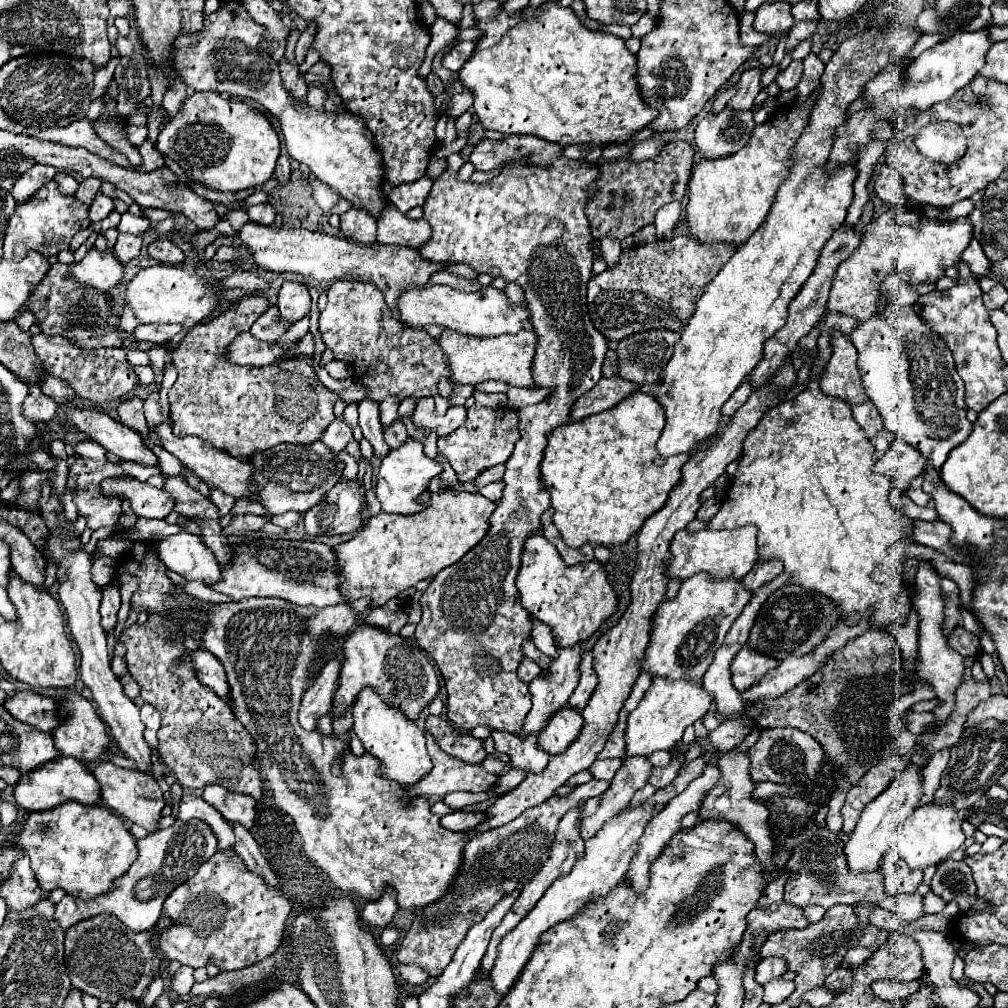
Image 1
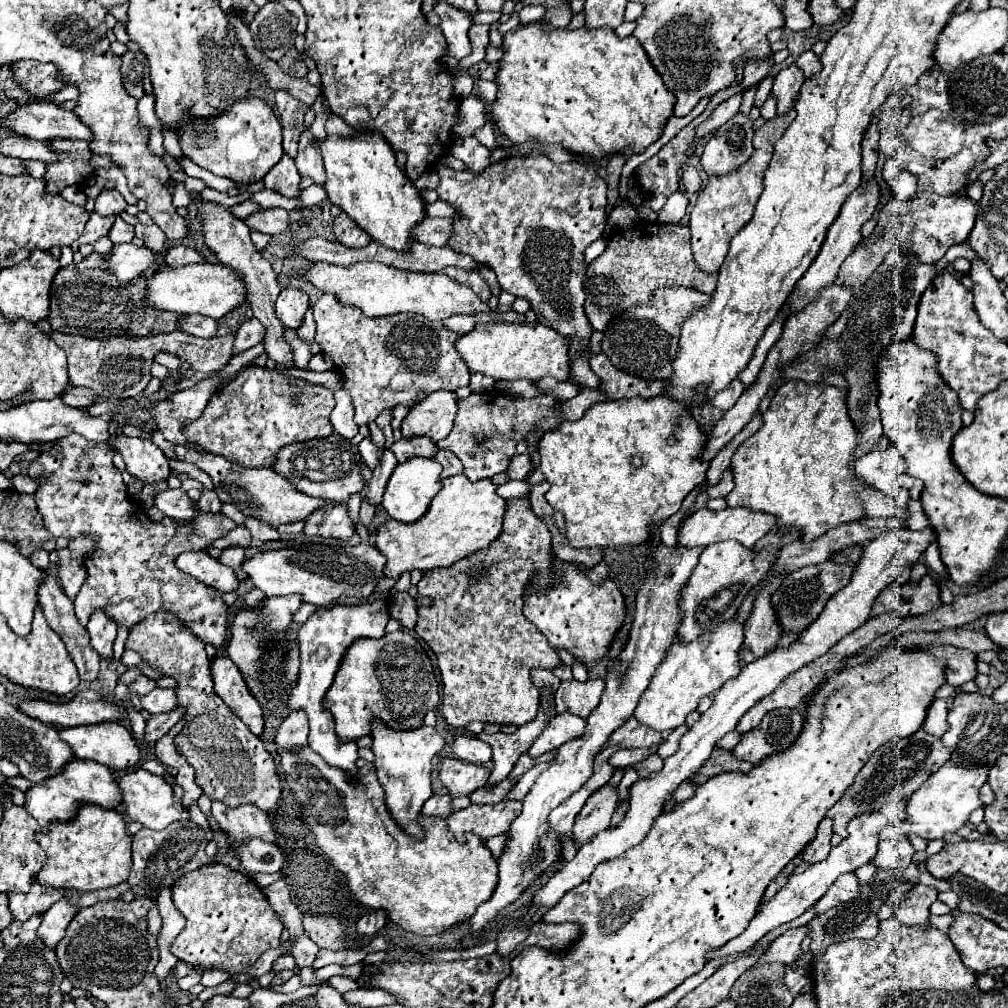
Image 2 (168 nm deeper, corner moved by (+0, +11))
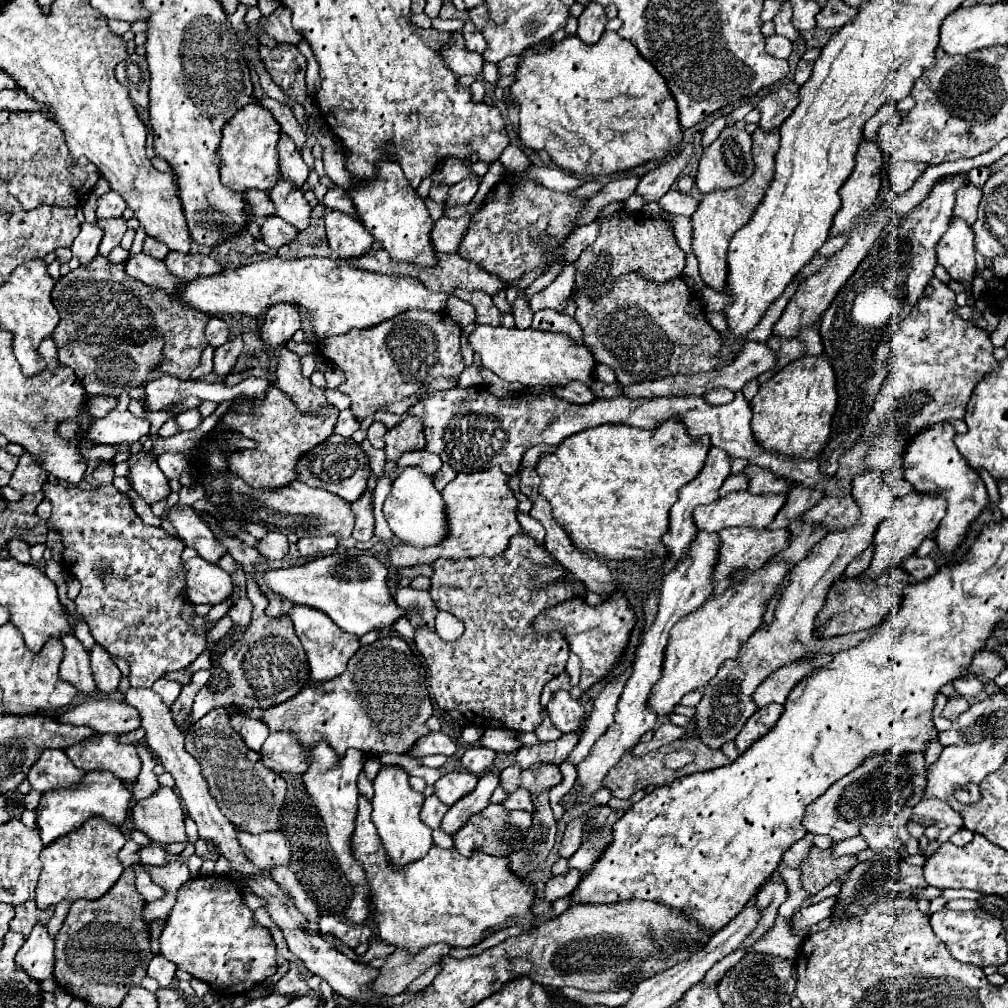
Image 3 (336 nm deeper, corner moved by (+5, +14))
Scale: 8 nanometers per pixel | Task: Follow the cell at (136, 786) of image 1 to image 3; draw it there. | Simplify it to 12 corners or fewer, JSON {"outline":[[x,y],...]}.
{"outline":[[172,788],[140,800],[130,816],[154,842],[186,840]]}

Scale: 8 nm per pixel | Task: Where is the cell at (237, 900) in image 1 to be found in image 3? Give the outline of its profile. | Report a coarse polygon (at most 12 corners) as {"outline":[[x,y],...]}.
{"outline":[[232,882],[178,890],[160,954],[218,994],[278,972]]}

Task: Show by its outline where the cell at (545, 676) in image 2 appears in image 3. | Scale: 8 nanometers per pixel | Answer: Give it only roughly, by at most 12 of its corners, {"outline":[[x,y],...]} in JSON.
{"outline":[[548,714],[536,730],[540,742],[558,740],[562,732],[548,720]]}

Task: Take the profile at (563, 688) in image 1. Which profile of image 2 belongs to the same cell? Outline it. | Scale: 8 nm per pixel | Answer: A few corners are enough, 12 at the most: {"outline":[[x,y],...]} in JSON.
{"outline":[[551,689],[541,691],[537,717],[511,735],[479,737],[493,749],[487,785],[505,779],[521,753],[549,725]]}

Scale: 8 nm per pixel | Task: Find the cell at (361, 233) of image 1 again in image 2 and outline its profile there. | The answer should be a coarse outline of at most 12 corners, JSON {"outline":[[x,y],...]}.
{"outline":[[349,215],[335,217],[337,241],[365,247],[371,237]]}

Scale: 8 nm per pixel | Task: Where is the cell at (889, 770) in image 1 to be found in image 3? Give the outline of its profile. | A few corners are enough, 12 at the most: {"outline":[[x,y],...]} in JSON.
{"outline":[[876,754],[808,804],[834,842],[902,822],[926,788],[924,754]]}

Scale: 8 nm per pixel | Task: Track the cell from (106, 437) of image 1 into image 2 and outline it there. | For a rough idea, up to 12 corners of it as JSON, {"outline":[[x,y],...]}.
{"outline":[[115,435],[115,449],[137,479],[163,481],[165,453],[149,439]]}

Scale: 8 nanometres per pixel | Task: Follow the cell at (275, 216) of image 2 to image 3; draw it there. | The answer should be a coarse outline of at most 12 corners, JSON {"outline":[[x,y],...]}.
{"outline":[[268,216],[260,230],[270,248],[292,242],[298,230],[278,216]]}

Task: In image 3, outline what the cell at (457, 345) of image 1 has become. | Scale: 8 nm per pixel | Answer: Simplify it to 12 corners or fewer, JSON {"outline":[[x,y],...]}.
{"outline":[[480,326],[484,368],[522,386],[592,384],[596,360],[568,334]]}

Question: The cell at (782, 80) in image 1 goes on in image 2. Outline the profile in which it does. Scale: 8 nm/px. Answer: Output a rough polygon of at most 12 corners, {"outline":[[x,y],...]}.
{"outline":[[791,63],[777,73],[773,95],[777,113],[793,107],[803,71]]}

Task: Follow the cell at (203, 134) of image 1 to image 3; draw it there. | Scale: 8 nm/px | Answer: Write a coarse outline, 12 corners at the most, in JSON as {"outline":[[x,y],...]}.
{"outline":[[258,102],[222,128],[220,182],[268,192],[280,124]]}

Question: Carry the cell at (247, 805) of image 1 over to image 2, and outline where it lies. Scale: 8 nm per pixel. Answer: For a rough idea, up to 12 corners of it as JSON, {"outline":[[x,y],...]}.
{"outline":[[213,801],[217,825],[235,843],[249,837],[275,843],[269,815],[253,803]]}

